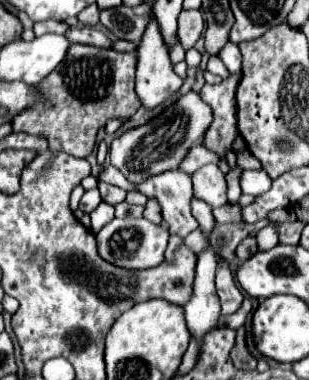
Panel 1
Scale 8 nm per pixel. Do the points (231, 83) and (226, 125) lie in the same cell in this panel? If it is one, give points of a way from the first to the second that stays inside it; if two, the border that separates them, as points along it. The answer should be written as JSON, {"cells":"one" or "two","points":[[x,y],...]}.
{"cells":"one","points":[[226,104]]}

